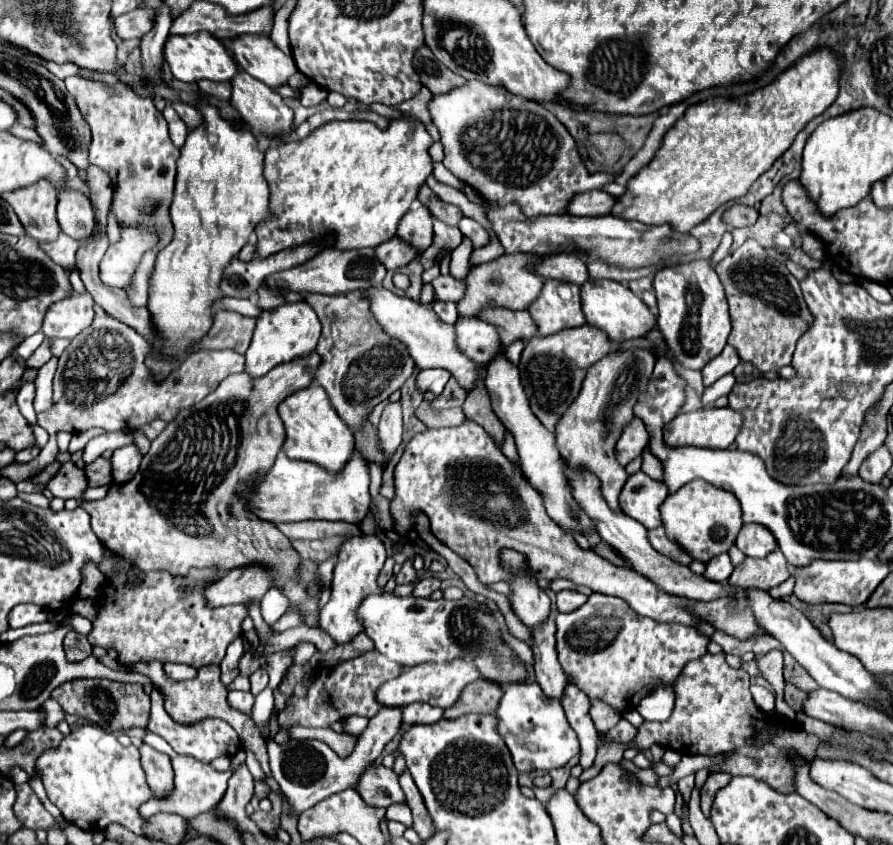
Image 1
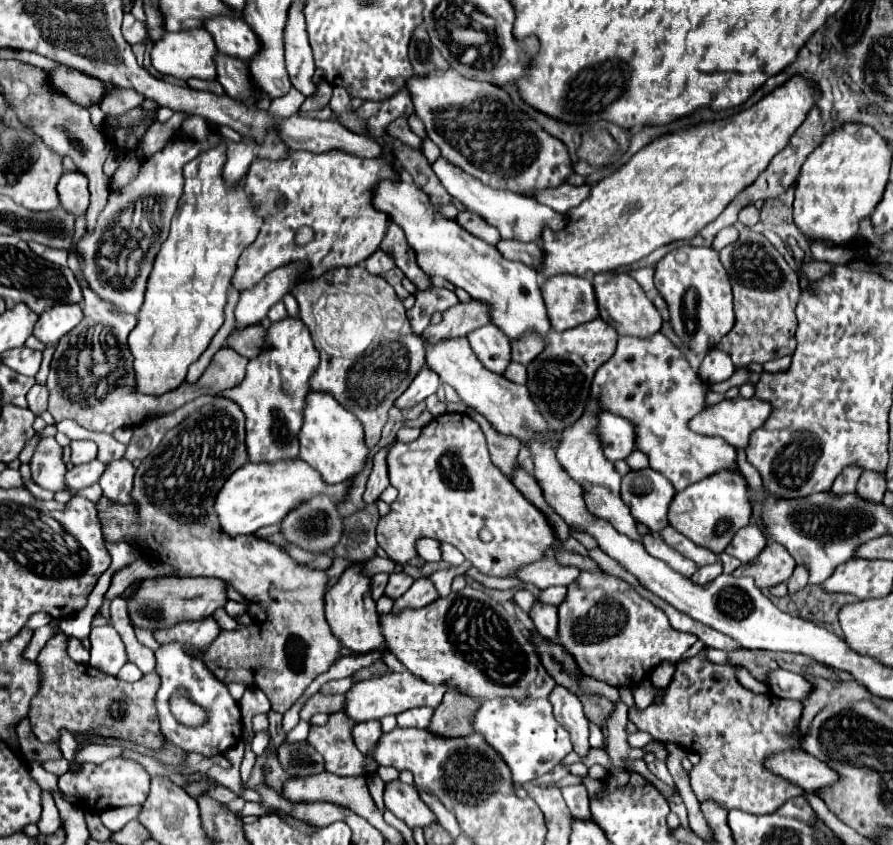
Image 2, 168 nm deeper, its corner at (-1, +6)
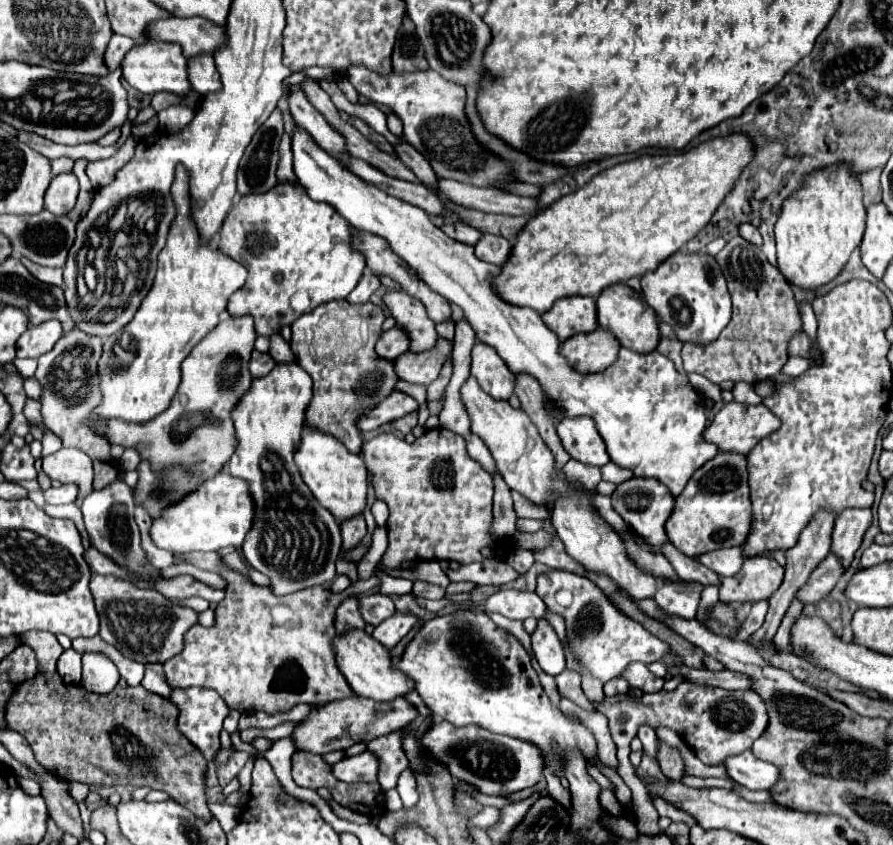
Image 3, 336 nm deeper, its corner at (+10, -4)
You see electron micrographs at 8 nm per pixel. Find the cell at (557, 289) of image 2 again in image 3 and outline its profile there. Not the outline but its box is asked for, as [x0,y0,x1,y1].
[542,297,598,343]

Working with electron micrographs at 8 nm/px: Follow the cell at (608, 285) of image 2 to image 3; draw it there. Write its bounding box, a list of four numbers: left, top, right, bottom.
[596,283,660,353]

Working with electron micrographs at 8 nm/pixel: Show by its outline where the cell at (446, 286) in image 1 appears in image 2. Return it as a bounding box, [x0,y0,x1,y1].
[407,287,459,335]

